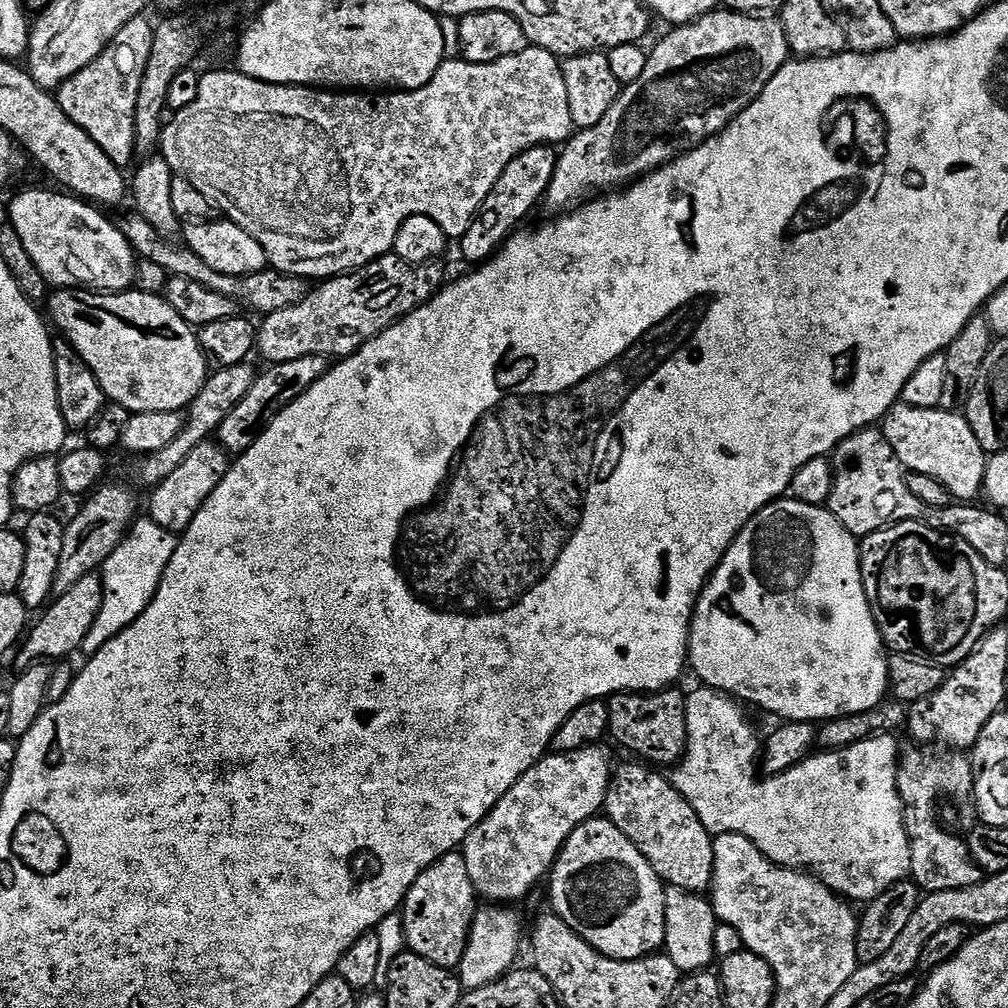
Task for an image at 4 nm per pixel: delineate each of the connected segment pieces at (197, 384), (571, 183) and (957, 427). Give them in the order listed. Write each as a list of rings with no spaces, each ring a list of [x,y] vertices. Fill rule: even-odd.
[[[76,286],[61,288],[49,295],[46,308],[52,311],[51,323],[60,327],[59,335],[72,345],[86,366],[94,370],[94,378],[98,378],[102,390],[113,405],[121,404],[129,408],[127,411],[132,414],[180,412],[191,405],[208,381],[210,361],[200,349],[197,329],[191,328],[178,314],[178,310],[168,305],[163,295],[136,291],[105,294],[99,290],[81,290]]]
[[[717,10],[707,12],[689,24],[673,27],[671,31],[669,36],[662,37],[653,46],[652,52],[650,48],[642,74],[638,74],[638,78],[621,91],[614,106],[606,110],[606,118],[602,118],[598,126],[579,129],[563,145],[558,156],[559,166],[554,170],[546,195],[546,204],[556,214],[575,209],[597,194],[634,184],[676,157],[697,148],[711,136],[719,136],[728,123],[738,118],[738,114],[742,114],[742,110],[746,110],[746,106],[750,106],[750,102],[766,90],[766,82],[770,82],[770,78],[774,78],[774,74],[778,74],[780,67],[790,59],[788,34],[783,23],[776,18]]]
[[[898,402],[884,417],[882,431],[896,459],[908,472],[930,474],[930,478],[938,478],[938,482],[942,482],[942,486],[946,486],[946,490],[950,490],[953,498],[960,502],[972,502],[977,499],[976,495],[981,495],[988,456],[978,438],[974,438],[967,415],[946,412],[941,407],[915,408]]]

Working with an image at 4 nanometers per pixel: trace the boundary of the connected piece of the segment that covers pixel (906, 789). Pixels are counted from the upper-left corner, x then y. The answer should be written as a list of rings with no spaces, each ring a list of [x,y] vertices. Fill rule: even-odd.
[[[924,746],[905,747],[900,757],[900,773],[898,774],[898,786],[900,797],[904,803],[904,822],[908,826],[908,838],[910,840],[910,862],[912,863],[911,879],[921,893],[942,892],[946,890],[962,890],[982,882],[985,878],[980,867],[972,861],[972,855],[968,853],[968,845],[963,839],[951,836],[940,825],[936,817],[936,805],[943,801],[940,795],[940,784],[968,784],[968,767],[972,765],[971,759],[960,760],[960,750],[929,750]]]

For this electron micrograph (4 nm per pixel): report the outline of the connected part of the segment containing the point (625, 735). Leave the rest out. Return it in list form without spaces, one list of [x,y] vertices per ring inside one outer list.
[[[673,686],[665,688],[663,692],[618,692],[615,696],[607,697],[606,703],[608,713],[610,714],[610,722],[608,723],[608,731],[611,739],[616,739],[622,747],[628,752],[633,752],[633,757],[639,758],[641,761],[647,762],[652,766],[664,766],[660,764],[668,764],[667,766],[675,766],[684,759],[684,751],[688,748],[688,727],[686,726],[686,696],[682,691],[679,692],[679,687]]]

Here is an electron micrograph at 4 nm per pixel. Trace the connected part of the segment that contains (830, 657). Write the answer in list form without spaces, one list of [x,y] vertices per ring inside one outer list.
[[[791,498],[775,500],[774,503],[758,510],[758,514],[754,514],[754,518],[750,518],[750,522],[746,522],[746,526],[736,535],[722,562],[708,579],[707,586],[700,591],[696,601],[696,613],[692,616],[692,629],[688,635],[688,664],[691,671],[692,668],[696,671],[696,676],[700,679],[697,681],[703,687],[715,688],[716,691],[723,692],[725,696],[735,698],[745,705],[753,704],[764,712],[773,712],[774,715],[781,716],[779,719],[784,722],[827,722],[836,720],[839,716],[853,716],[866,710],[874,710],[879,704],[884,703],[890,692],[888,661],[880,628],[866,598],[857,537],[851,536],[827,507],[798,502]]]

